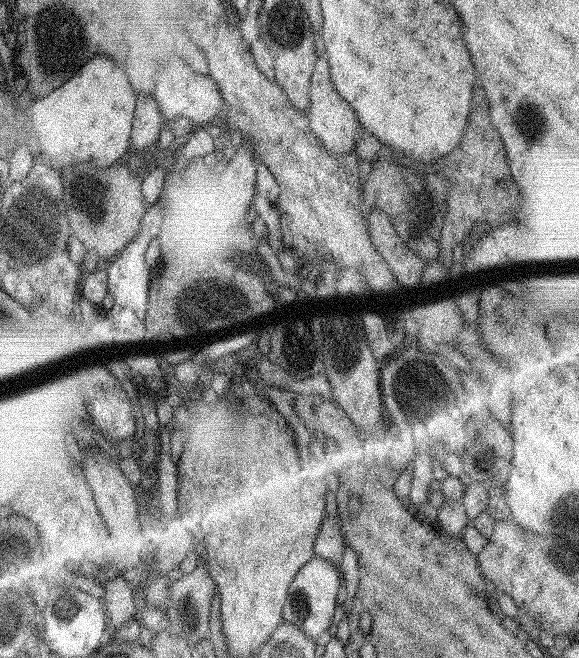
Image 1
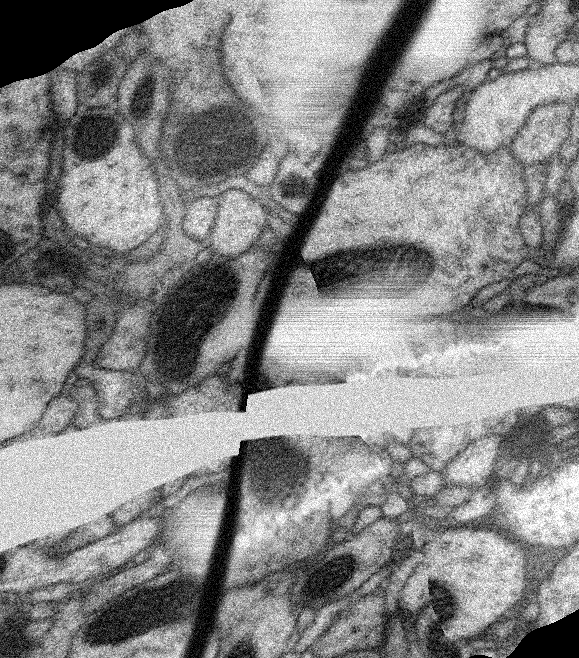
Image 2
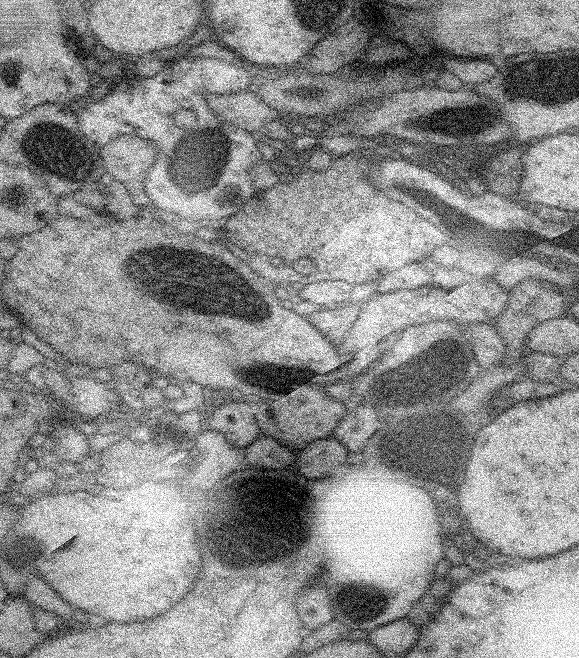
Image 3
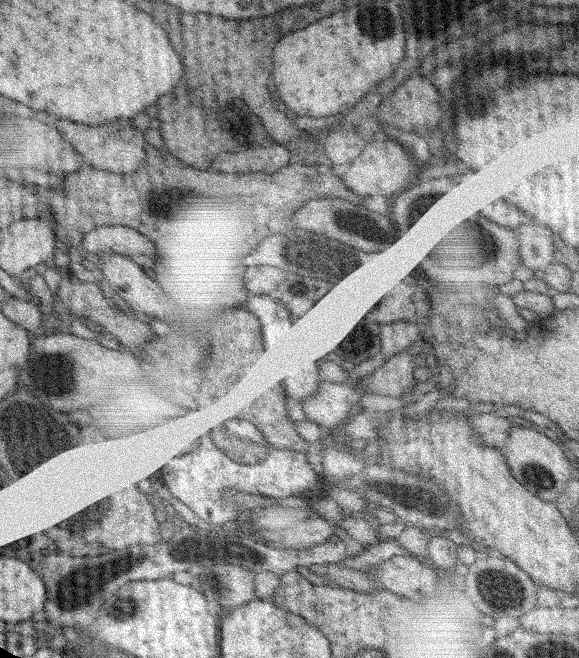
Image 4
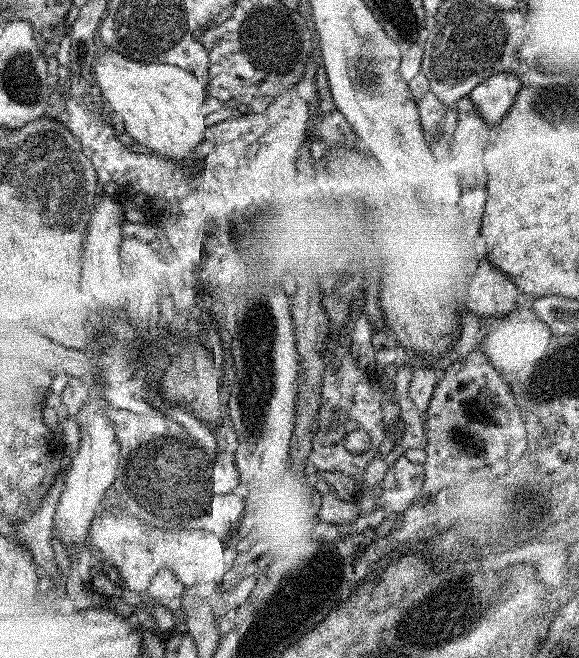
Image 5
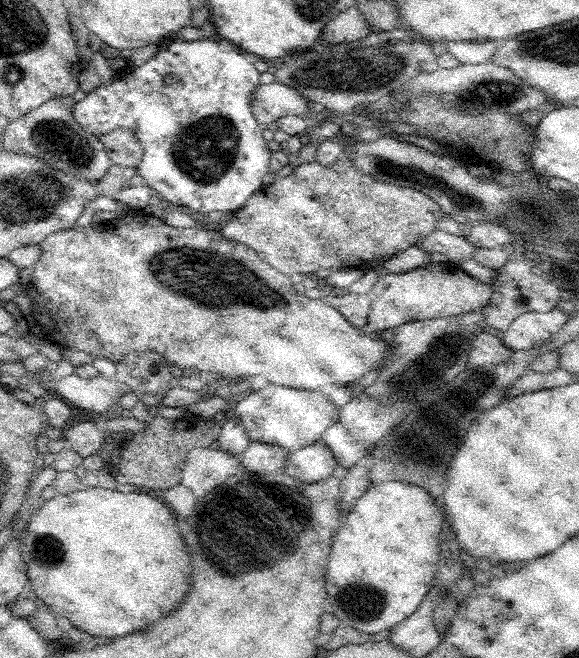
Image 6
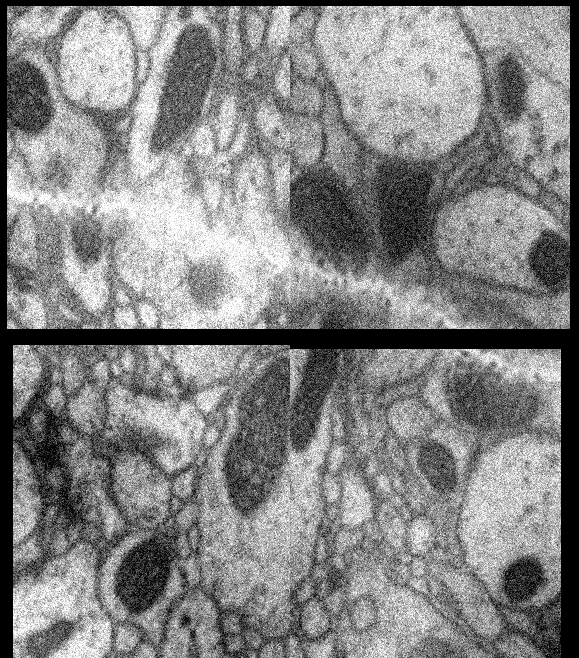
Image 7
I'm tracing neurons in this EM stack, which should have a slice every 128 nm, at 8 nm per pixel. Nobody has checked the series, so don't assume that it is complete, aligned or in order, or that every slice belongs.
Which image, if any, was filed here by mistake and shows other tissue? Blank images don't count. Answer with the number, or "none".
5

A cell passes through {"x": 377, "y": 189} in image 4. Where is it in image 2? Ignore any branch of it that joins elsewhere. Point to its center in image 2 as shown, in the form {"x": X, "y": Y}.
{"x": 241, "y": 218}

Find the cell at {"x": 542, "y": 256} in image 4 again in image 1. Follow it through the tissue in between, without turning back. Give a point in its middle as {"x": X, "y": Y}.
{"x": 493, "y": 448}

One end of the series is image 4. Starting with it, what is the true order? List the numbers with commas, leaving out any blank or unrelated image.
4, 1, 2, 7, 3, 6

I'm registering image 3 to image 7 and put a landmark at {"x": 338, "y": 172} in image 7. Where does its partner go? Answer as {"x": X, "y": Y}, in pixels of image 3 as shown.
{"x": 460, "y": 398}

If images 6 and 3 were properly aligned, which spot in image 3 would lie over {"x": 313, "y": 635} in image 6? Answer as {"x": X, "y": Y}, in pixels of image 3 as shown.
{"x": 311, "y": 625}

